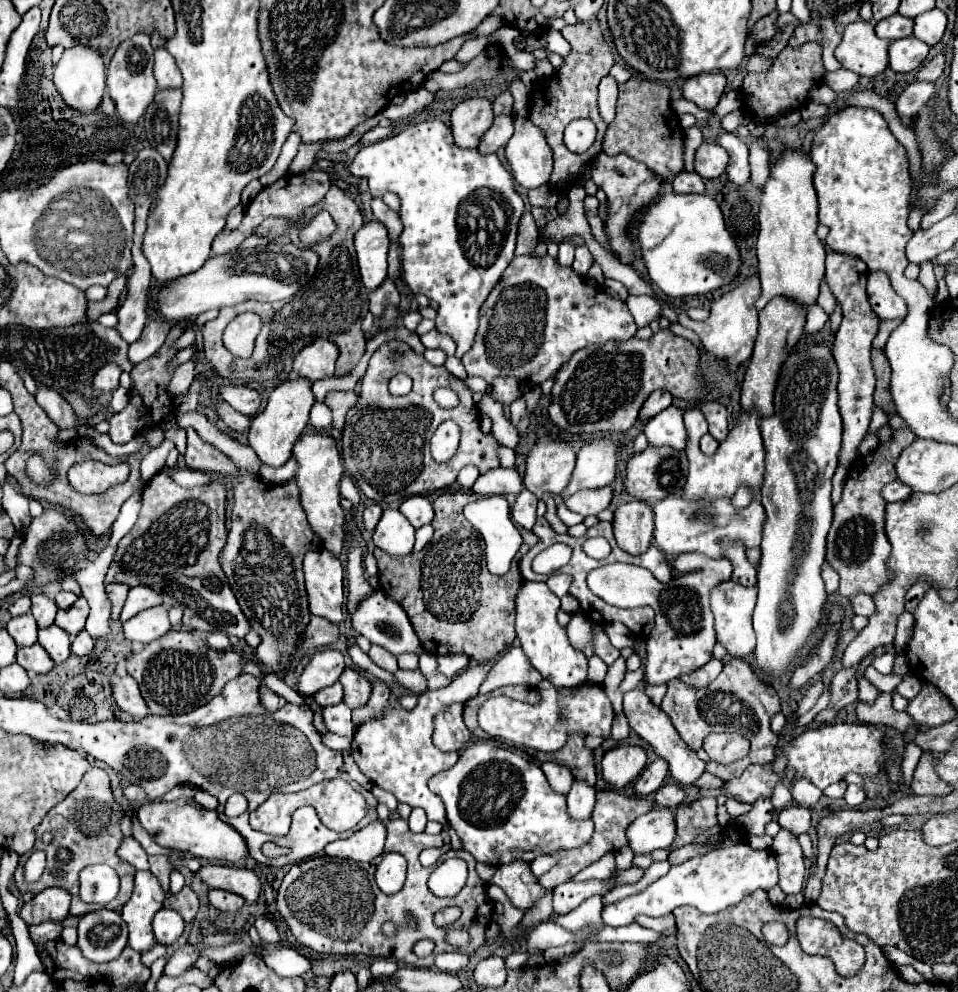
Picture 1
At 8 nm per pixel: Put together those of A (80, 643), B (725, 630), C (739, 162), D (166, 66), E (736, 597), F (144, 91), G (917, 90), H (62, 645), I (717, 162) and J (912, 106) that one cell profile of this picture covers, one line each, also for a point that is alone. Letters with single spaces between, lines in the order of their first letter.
A
B E
C
D
F
G J
H
I

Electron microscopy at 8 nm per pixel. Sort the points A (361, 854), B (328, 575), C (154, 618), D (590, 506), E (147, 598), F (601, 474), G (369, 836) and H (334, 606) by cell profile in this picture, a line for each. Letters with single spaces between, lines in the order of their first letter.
A G
B H
C
D
E
F

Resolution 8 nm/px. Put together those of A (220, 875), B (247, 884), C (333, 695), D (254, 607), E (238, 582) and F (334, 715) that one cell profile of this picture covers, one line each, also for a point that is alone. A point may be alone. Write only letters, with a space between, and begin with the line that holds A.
A B
C
D E
F

